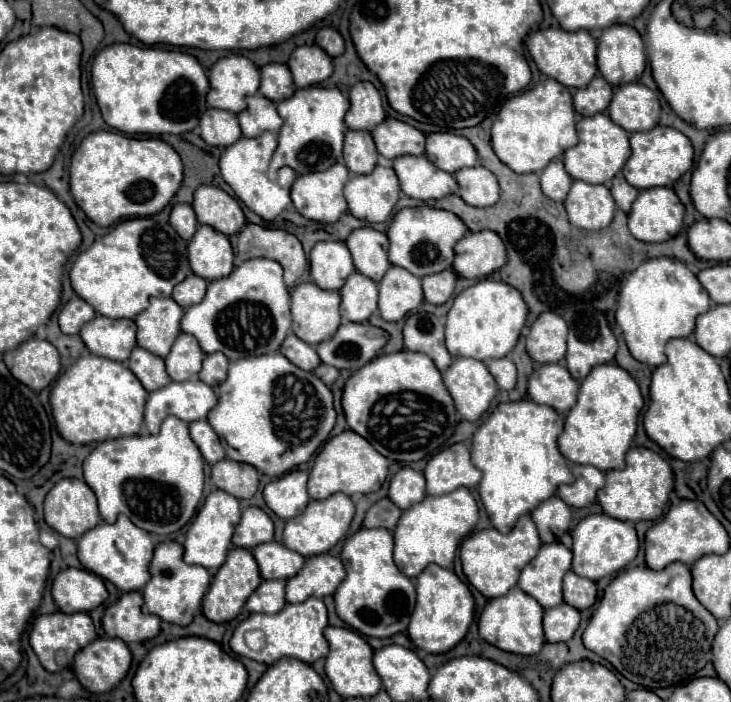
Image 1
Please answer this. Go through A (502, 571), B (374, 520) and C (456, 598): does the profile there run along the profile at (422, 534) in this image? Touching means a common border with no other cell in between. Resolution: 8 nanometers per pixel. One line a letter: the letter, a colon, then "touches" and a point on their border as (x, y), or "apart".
A: touches (464, 539)
B: touches (398, 520)
C: touches (430, 564)

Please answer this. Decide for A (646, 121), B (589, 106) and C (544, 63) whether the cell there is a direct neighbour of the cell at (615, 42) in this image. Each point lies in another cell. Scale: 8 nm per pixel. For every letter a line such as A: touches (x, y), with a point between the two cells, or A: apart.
A: touches (626, 83)
B: touches (605, 79)
C: touches (596, 57)

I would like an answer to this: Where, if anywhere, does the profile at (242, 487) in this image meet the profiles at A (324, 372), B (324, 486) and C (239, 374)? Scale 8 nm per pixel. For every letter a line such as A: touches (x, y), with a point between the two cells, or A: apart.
A: apart
B: apart
C: touches (246, 462)

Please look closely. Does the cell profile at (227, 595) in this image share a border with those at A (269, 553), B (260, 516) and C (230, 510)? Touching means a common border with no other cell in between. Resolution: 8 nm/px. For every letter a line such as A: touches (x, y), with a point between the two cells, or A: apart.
A: touches (257, 564)
B: touches (241, 547)
C: touches (224, 560)

